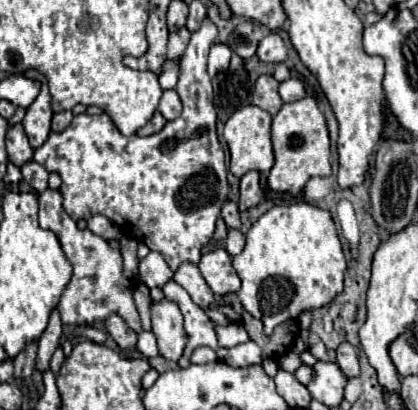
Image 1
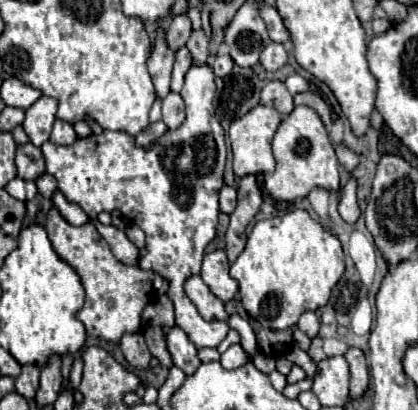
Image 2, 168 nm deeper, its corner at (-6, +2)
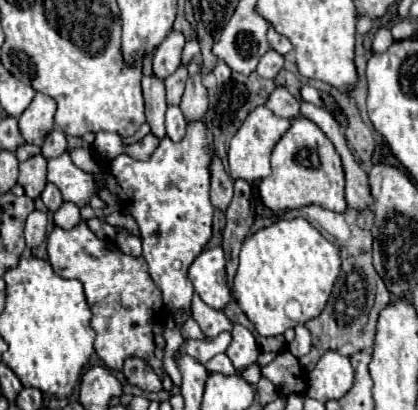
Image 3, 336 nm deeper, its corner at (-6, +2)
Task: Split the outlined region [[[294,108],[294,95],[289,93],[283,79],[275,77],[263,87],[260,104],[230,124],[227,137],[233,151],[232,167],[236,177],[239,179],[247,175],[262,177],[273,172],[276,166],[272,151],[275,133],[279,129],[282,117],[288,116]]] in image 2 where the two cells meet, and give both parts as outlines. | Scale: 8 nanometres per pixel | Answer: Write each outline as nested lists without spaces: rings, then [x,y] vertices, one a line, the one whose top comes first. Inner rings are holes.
[[[275,77],[263,87],[260,94],[260,103],[265,106],[272,106],[282,114],[282,117],[288,116],[295,108],[294,95],[289,93],[283,79]]]
[[[258,104],[245,114],[245,116],[234,120],[227,133],[233,151],[233,172],[239,179],[247,175],[262,177],[273,172],[276,163],[273,157],[272,143],[277,129],[282,122],[282,114],[272,106]]]

